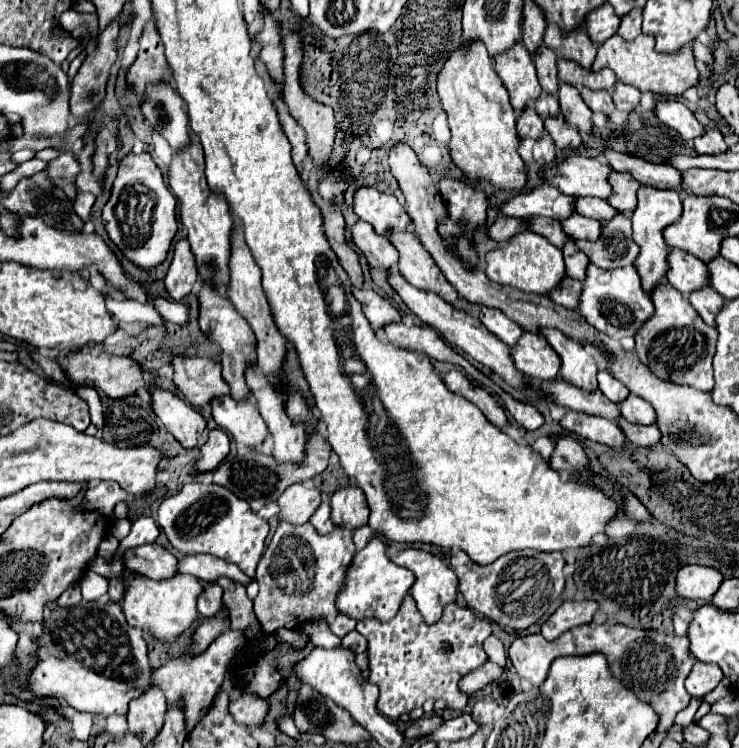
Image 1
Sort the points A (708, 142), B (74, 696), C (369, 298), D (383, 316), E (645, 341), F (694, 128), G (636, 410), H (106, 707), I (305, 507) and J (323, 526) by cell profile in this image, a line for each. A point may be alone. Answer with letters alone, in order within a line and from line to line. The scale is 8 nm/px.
A
B H
C D
E
F
G
I
J

